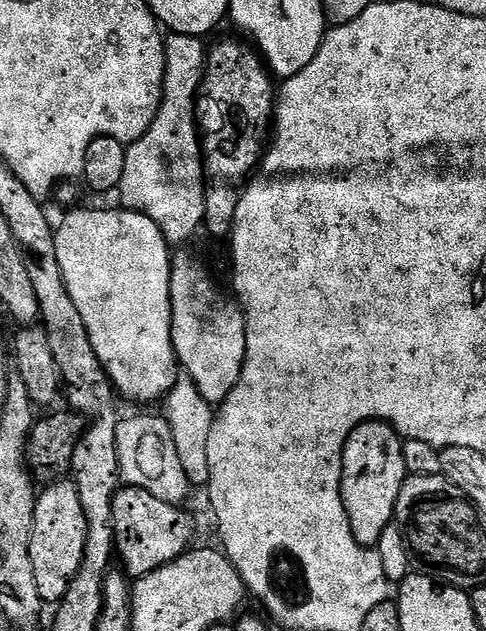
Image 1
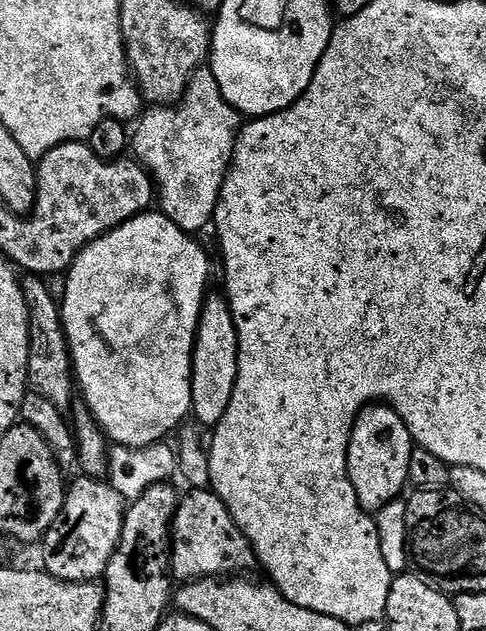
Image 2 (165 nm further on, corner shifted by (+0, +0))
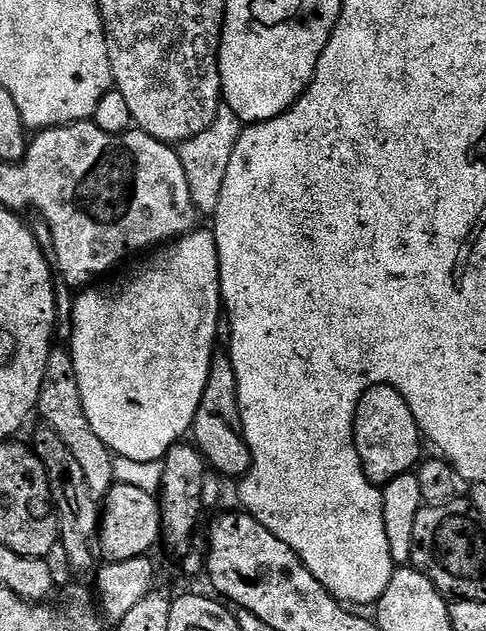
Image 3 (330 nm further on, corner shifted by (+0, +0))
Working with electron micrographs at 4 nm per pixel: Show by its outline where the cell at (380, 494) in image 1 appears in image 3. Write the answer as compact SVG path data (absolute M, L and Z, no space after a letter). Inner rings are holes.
M385 384L374 386L362 394L354 418L352 438L359 471L360 468L364 471L363 479L373 486L383 486L394 478L409 475L421 459L422 433L414 414L410 414L406 398Z

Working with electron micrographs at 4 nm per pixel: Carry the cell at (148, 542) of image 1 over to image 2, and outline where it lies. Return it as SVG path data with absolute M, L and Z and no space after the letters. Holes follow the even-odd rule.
M192 490L181 495L180 505L172 519L172 574L177 581L202 580L205 578L232 578L237 574L244 574L247 568L256 568L258 554L252 549L252 544L242 534L238 522L226 510L222 498L218 498L211 490Z

